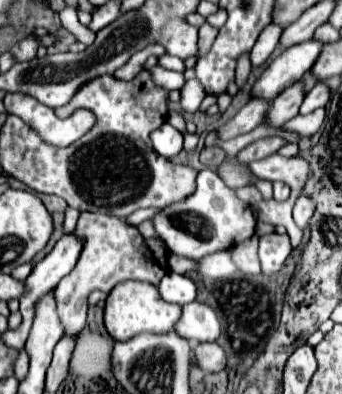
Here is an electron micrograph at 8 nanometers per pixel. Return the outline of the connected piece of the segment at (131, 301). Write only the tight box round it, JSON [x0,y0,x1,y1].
[104,281,182,341]

